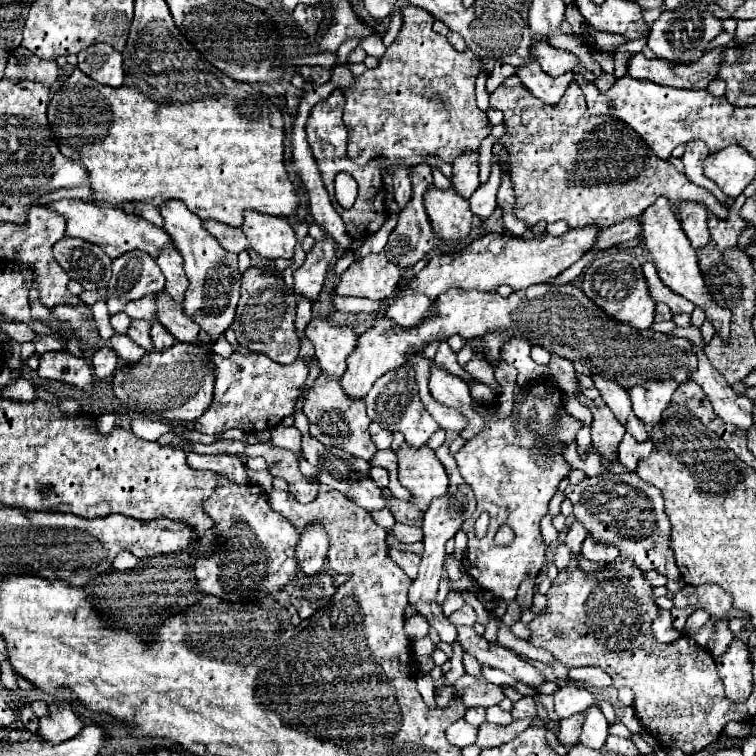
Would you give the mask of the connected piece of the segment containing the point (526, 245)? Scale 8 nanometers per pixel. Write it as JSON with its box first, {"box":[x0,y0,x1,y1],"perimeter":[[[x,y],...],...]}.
{"box":[408,225,600,299],"perimeter":[[[594,225],[568,229],[560,237],[540,235],[532,239],[510,237],[510,235],[494,235],[488,233],[470,245],[462,247],[456,253],[434,255],[430,263],[416,275],[414,281],[408,283],[410,289],[426,293],[430,299],[446,293],[448,289],[478,289],[478,291],[496,291],[500,285],[510,285],[516,289],[526,289],[536,283],[546,283],[548,279],[558,277],[562,271],[572,267],[586,251],[596,245],[600,229]]]}

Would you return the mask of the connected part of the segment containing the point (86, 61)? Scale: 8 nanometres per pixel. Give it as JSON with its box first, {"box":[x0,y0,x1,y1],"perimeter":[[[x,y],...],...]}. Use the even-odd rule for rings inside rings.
{"box":[78,43,124,87],"perimeter":[[[96,43],[86,51],[80,51],[78,69],[102,85],[120,87],[124,81],[122,55],[106,43]]]}

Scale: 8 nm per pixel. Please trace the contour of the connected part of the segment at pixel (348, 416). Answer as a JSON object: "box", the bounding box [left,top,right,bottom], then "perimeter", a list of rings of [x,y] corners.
{"box":[304,373,378,461],"perimeter":[[[320,373],[320,377],[314,381],[314,385],[306,393],[304,413],[308,413],[310,435],[316,437],[318,441],[322,441],[324,445],[338,447],[338,449],[348,451],[360,459],[366,459],[366,461],[370,461],[372,455],[378,451],[378,449],[374,449],[374,443],[368,435],[370,417],[366,413],[364,401],[362,399],[350,399],[342,389],[340,379],[328,379],[324,373]]]}

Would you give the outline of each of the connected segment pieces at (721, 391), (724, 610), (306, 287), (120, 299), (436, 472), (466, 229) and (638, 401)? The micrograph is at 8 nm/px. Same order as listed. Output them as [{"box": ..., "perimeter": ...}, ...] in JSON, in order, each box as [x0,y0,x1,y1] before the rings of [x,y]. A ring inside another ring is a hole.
[{"box":[690,345,752,429],"perimeter":[[[692,345],[692,353],[698,359],[696,369],[692,371],[690,379],[694,379],[710,399],[714,413],[724,421],[736,427],[748,429],[752,425],[752,401],[744,395],[736,395],[726,379],[714,371],[710,361],[704,355],[704,345]]]},{"box":[672,583,732,619],"perimeter":[[[706,583],[706,585],[696,585],[696,587],[688,585],[682,591],[674,593],[672,601],[676,607],[694,605],[698,609],[708,609],[710,615],[718,619],[726,617],[732,607],[732,597],[716,583]]]},{"box":[292,235,334,303],"perimeter":[[[326,235],[322,241],[314,243],[312,251],[306,253],[306,261],[302,263],[302,267],[298,267],[292,273],[294,291],[314,303],[322,291],[324,277],[332,257],[334,257],[334,239]]]},{"box":[108,251,164,317],"perimeter":[[[130,251],[112,262],[112,277],[108,281],[108,313],[110,317],[124,311],[124,305],[144,295],[154,295],[164,289],[164,275],[156,261],[142,253]]]},{"box":[398,443,448,511],"perimeter":[[[404,443],[398,451],[398,481],[414,495],[414,503],[426,511],[434,497],[442,497],[448,487],[448,475],[428,445],[420,449]]]},{"box":[424,187,472,243],"perimeter":[[[428,187],[424,193],[424,209],[440,239],[450,243],[468,239],[472,229],[472,211],[468,199],[458,195],[456,189]]]},{"box":[628,379,680,429],"perimeter":[[[674,379],[648,381],[628,391],[634,413],[646,423],[648,429],[652,429],[654,423],[658,423],[664,407],[670,403],[672,393],[678,389],[678,385],[680,383],[676,383]]]}]

